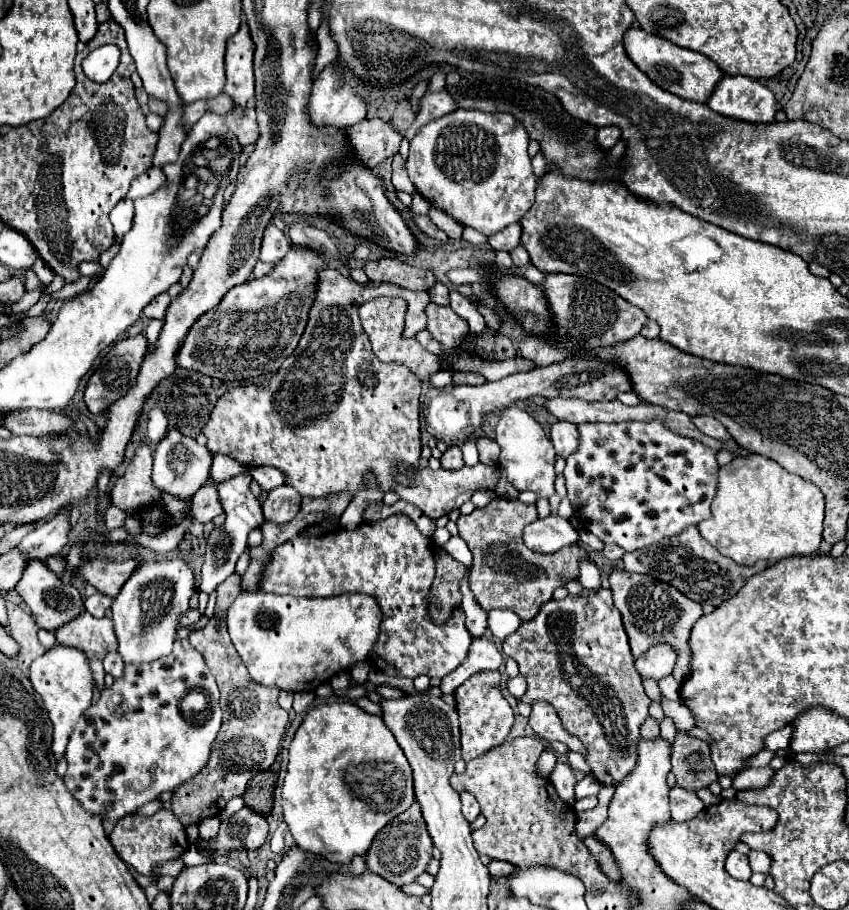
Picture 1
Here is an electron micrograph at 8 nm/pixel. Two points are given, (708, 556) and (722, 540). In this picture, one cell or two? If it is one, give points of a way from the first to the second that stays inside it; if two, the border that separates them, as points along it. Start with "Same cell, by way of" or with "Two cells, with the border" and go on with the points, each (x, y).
Two cells, with the border (697, 526), (701, 538), (706, 540), (721, 554), (737, 562), (737, 564), (753, 566)

